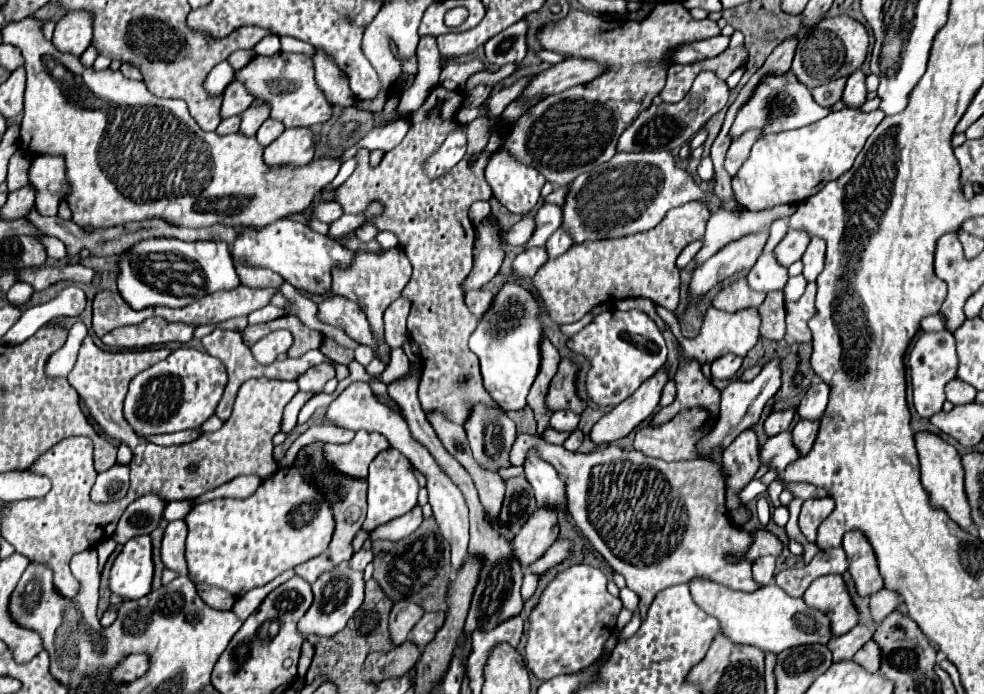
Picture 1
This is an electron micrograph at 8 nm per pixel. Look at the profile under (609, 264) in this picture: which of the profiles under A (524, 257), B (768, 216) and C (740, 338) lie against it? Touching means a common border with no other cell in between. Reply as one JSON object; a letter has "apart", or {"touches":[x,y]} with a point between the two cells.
{"A":{"touches":[539,268]},"B":{"touches":[706,224]},"C":{"touches":[663,306]}}

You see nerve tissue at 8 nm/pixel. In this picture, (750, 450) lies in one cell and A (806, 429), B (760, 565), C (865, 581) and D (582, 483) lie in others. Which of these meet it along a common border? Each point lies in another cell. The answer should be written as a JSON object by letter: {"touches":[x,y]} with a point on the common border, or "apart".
{"A":"apart","B":"apart","C":"apart","D":{"touches":[725,498]}}

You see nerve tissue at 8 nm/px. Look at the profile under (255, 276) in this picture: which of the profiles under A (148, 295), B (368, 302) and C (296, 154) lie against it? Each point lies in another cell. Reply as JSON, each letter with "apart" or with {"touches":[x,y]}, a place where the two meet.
{"A":{"touches":[237,274]},"B":"apart","C":"apart"}

